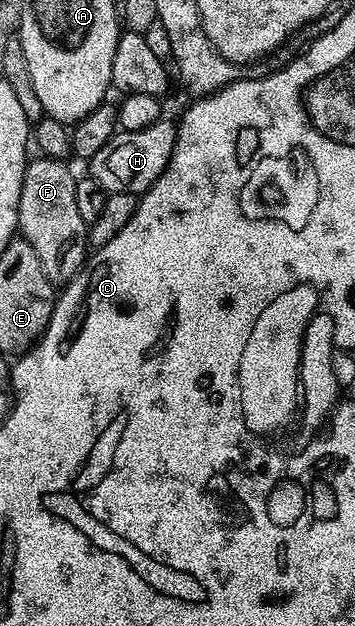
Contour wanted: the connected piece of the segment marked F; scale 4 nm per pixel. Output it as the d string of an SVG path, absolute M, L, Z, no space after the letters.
M39 155L39 160L31 159L24 170L24 182L20 186L20 202L18 203L18 226L21 237L32 243L36 254L40 255L41 268L49 279L62 284L73 279L75 273L85 264L86 248L88 249L88 224L80 218L80 210L76 210L76 176L70 173L68 163Z

